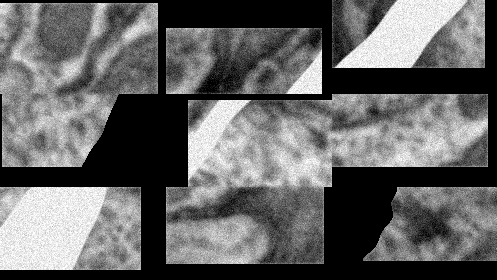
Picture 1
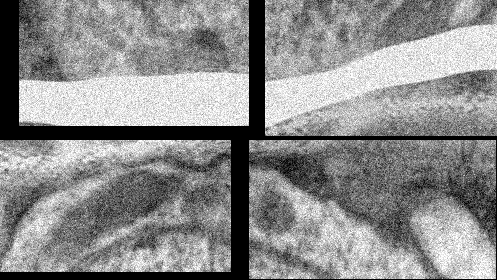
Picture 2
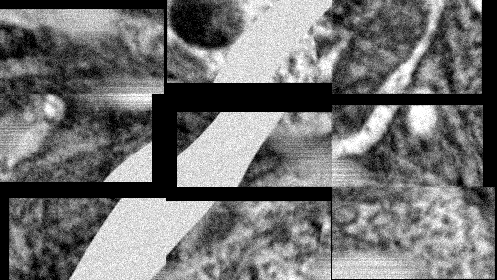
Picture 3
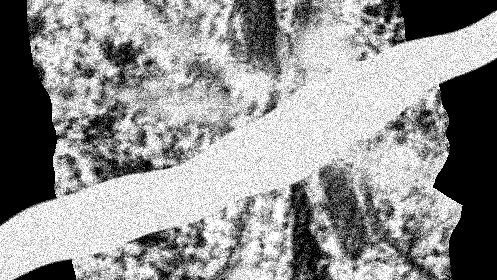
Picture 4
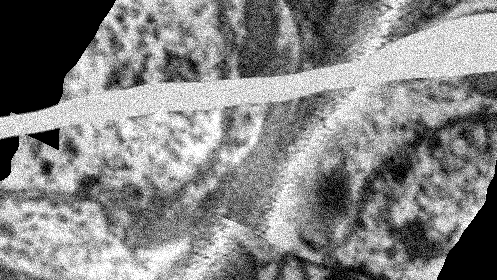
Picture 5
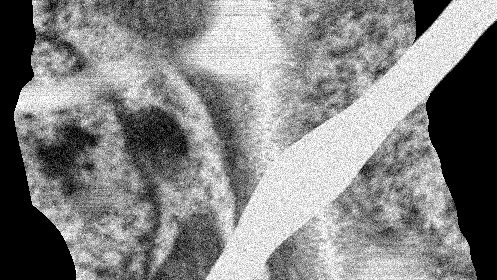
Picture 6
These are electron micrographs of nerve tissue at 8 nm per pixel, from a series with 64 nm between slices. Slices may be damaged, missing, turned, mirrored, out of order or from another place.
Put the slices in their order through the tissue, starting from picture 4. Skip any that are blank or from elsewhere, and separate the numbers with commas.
4, 2, 1, 5, 6, 3

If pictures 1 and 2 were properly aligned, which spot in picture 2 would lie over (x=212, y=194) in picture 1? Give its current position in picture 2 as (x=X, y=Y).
(x=402, y=265)

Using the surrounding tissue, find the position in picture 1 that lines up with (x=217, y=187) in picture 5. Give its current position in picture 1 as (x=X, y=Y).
(x=284, y=39)

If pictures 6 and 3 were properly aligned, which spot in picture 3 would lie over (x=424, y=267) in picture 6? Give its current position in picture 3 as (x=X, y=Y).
(x=430, y=269)

